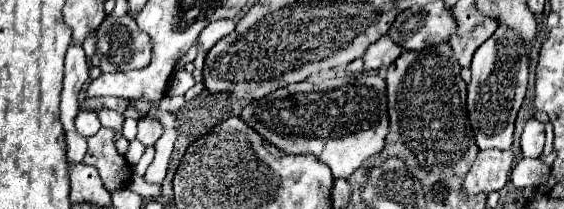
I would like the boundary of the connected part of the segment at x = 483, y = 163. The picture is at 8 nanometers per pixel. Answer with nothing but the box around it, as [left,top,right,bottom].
[463,150,513,192]

